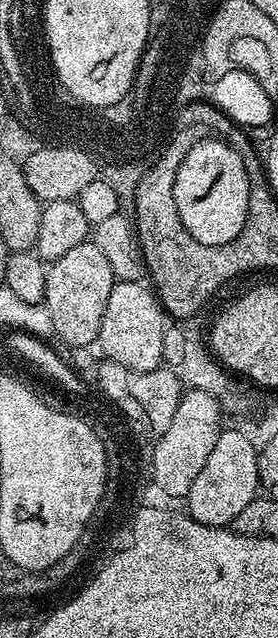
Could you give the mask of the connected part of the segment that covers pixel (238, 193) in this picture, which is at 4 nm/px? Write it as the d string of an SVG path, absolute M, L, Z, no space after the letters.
M198 139L196 144L187 150L187 158L179 166L173 183L175 206L179 210L179 218L191 232L193 238L207 246L219 246L221 243L231 242L243 230L244 222L248 218L248 176L244 169L246 157L236 147L225 140Z

